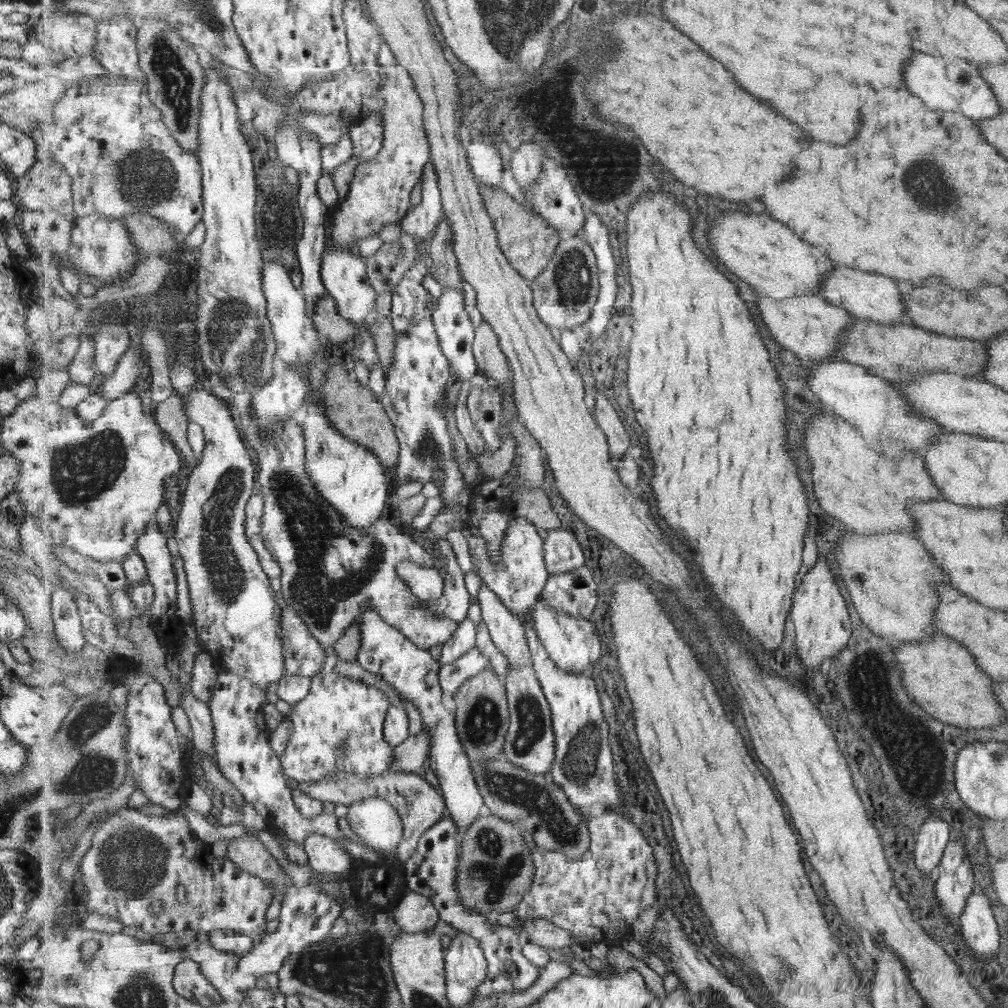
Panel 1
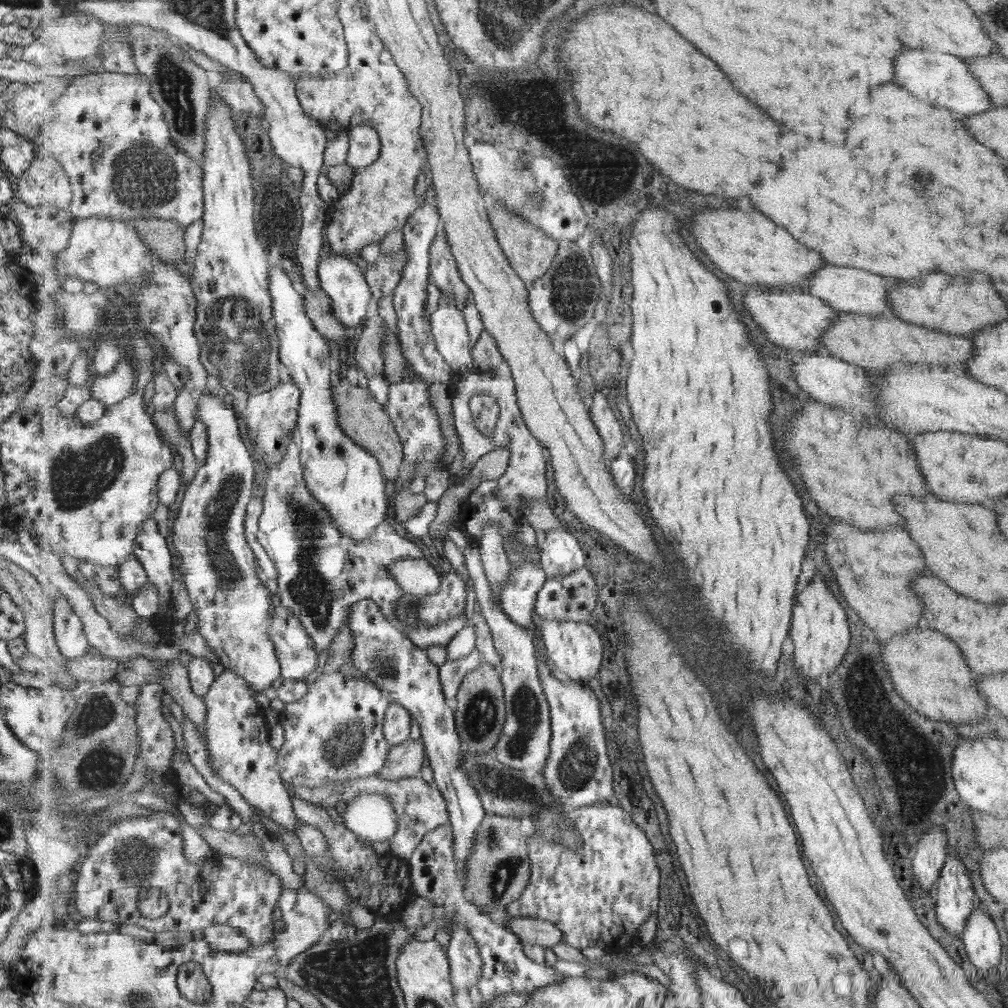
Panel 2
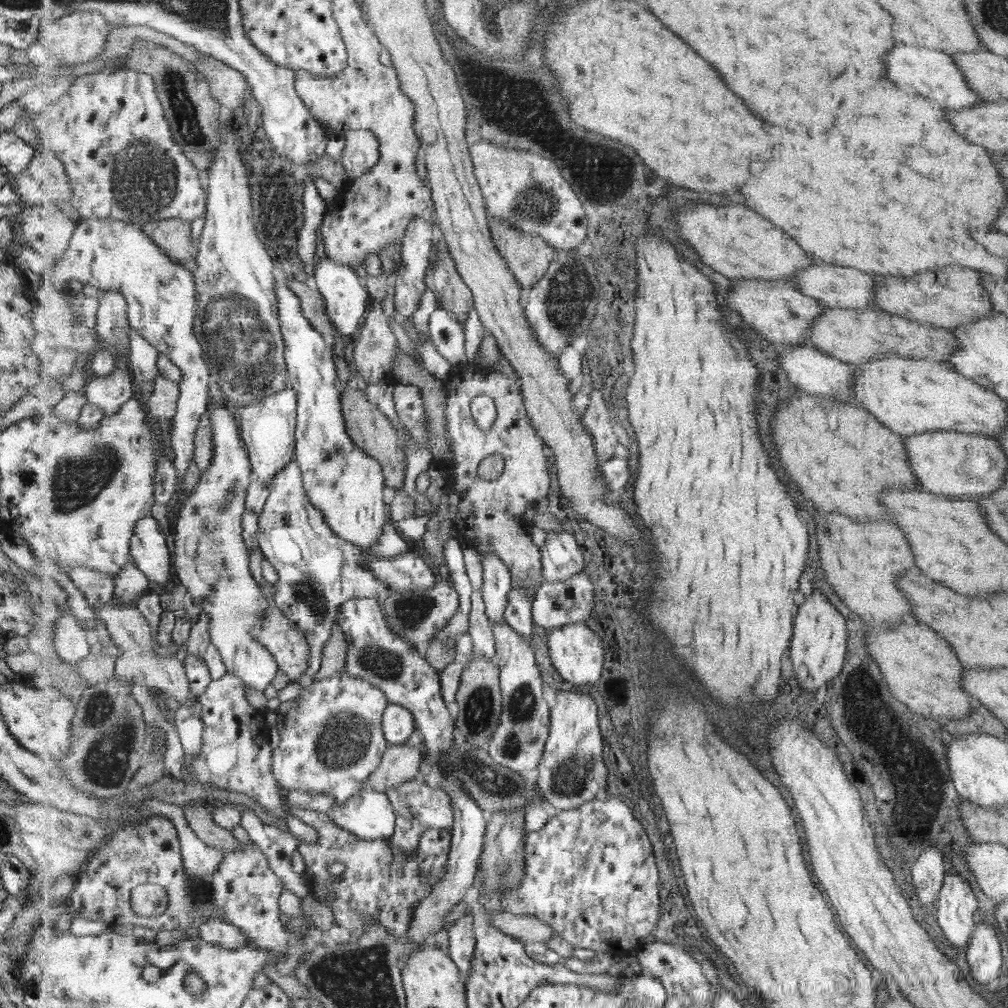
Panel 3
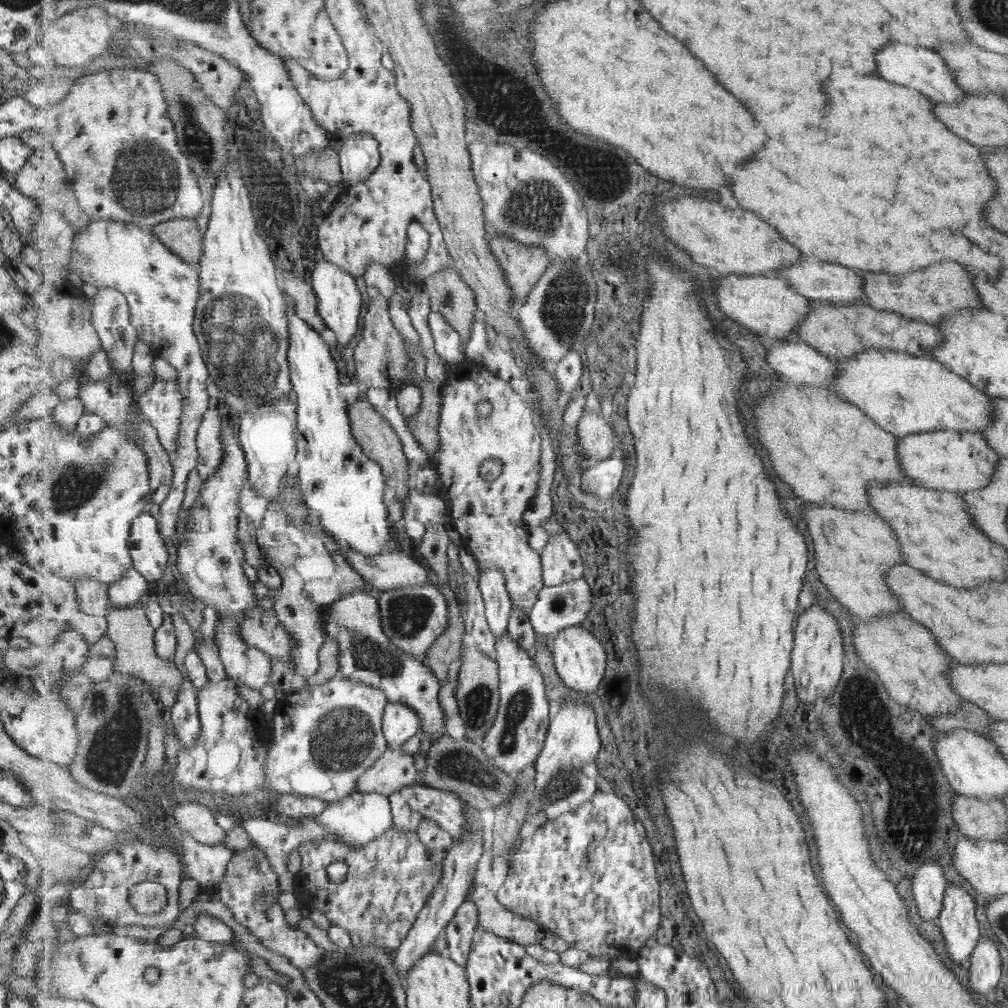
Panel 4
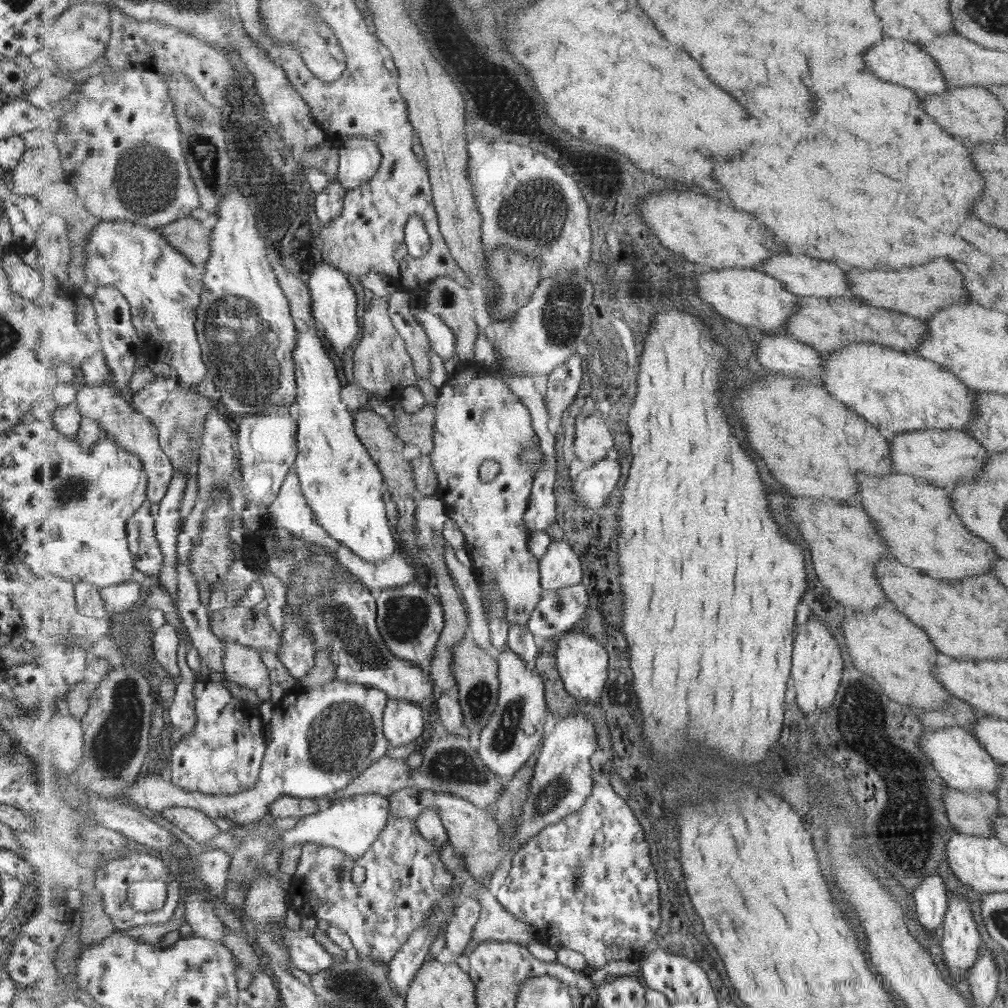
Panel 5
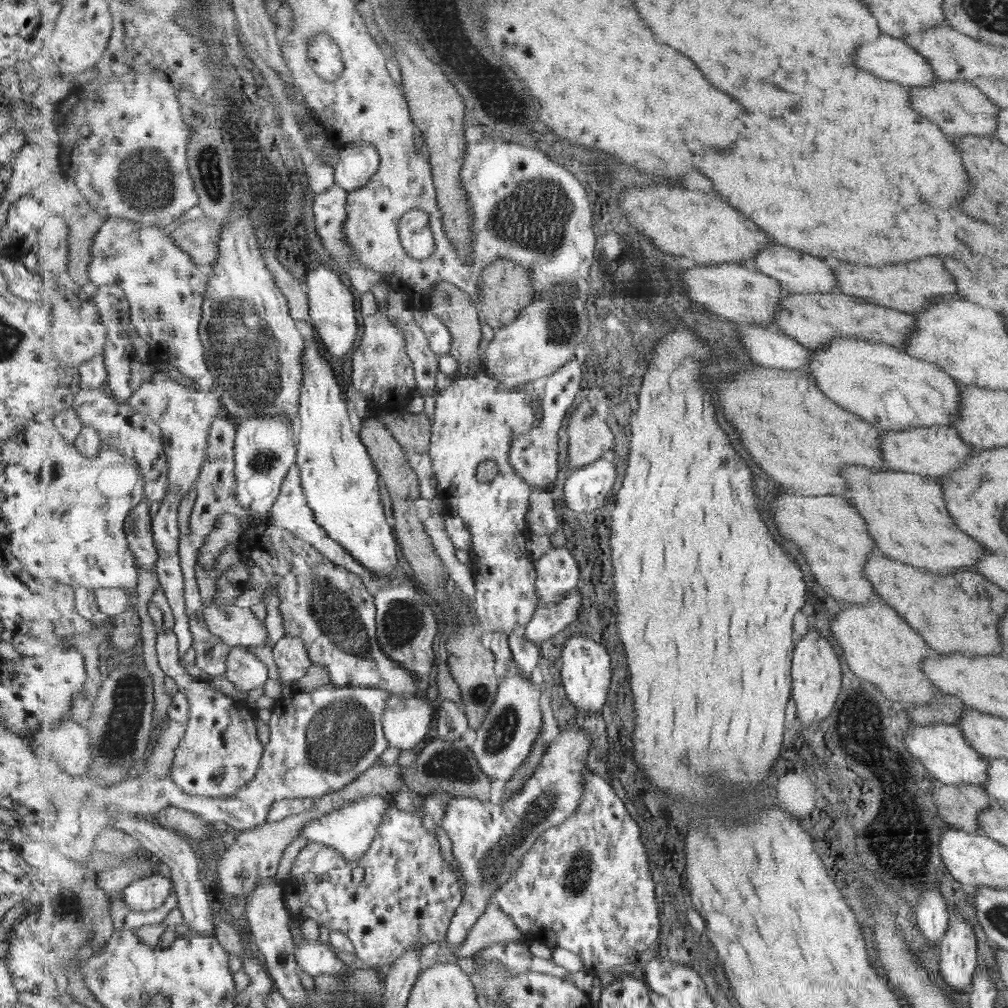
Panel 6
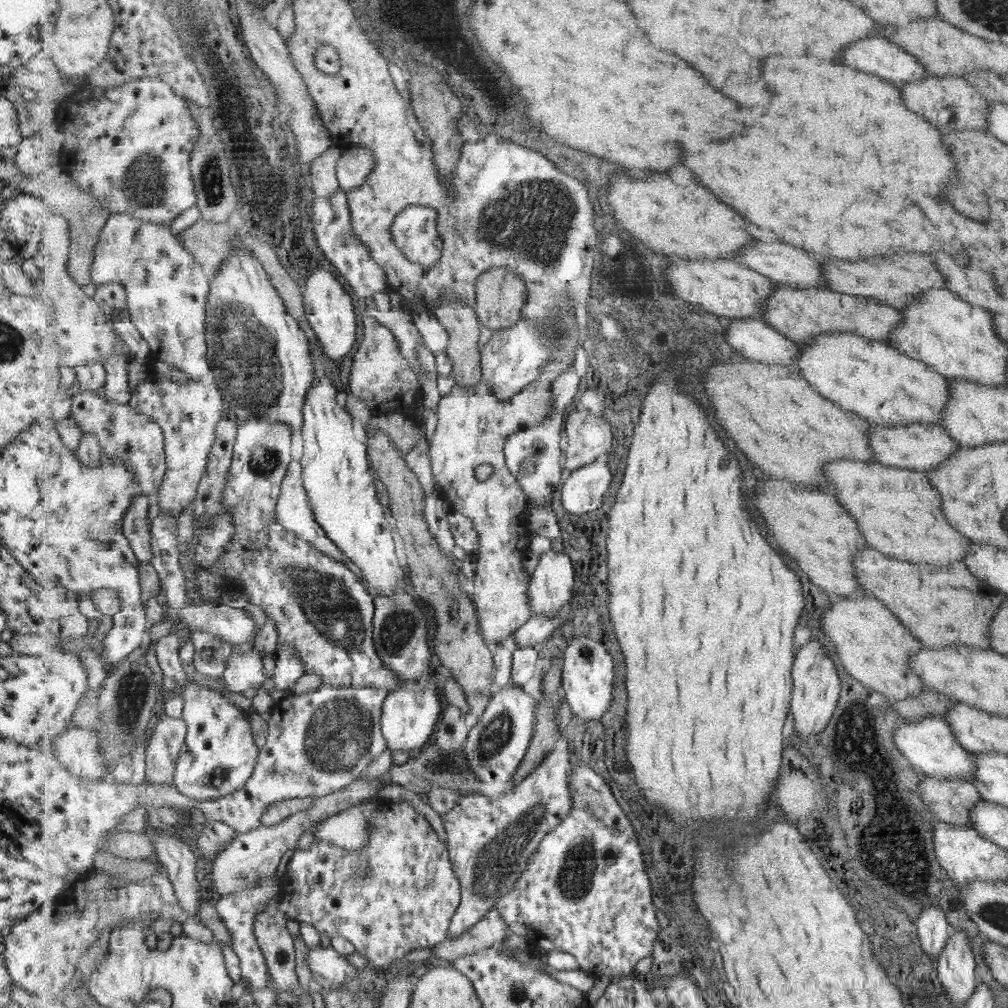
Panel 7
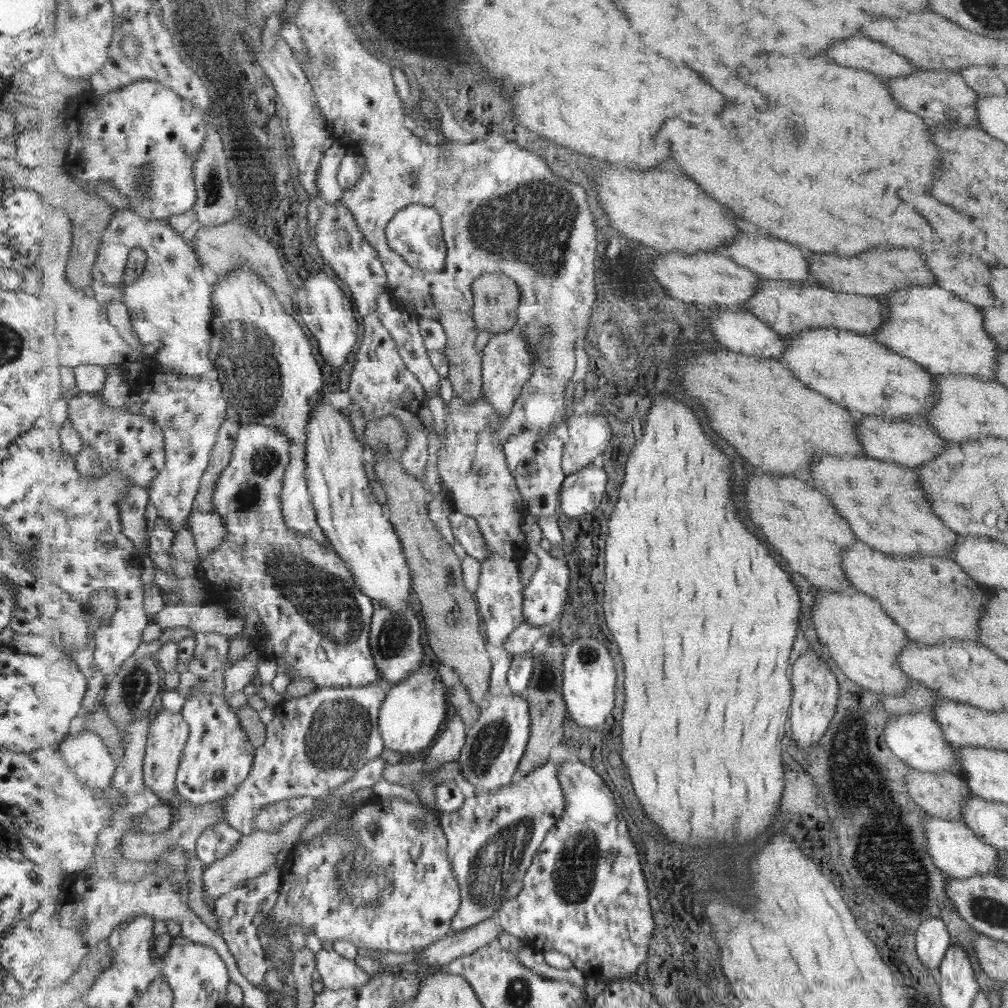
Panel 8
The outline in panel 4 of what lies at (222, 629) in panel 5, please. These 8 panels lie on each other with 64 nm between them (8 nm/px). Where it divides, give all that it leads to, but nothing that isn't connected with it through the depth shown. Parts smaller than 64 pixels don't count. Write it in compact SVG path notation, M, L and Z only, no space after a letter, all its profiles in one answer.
M251 608L245 613L241 626L241 636L245 642L257 646L276 660L286 662L289 668L295 670L293 649L297 649L297 642L284 630L275 609Z

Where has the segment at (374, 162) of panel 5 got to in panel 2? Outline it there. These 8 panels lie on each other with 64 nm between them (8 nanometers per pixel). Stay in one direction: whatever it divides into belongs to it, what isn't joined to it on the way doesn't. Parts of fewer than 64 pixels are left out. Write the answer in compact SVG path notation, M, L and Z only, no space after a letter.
M373 124L359 125L347 130L350 149L347 164L355 171L367 168L377 160L382 151L382 140Z

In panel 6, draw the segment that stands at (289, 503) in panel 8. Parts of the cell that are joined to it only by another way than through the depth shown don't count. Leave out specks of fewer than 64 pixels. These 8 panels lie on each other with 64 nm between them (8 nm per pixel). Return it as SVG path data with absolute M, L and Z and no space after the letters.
M297 462L292 466L292 469L289 470L288 476L285 477L284 480L285 482L282 485L280 497L272 509L271 518L273 519L273 524L278 527L283 527L291 533L297 534L303 541L310 542L311 545L317 547L317 550L321 550L322 554L329 560L337 563L341 567L345 567L354 574L365 575L366 578L369 578L373 583L379 582L381 586L386 586L393 583L407 582L405 574L403 574L403 570L401 570L399 564L395 566L394 572L389 577L373 575L369 568L365 568L359 560L355 560L341 544L329 536L325 528L316 521L314 511L309 507L308 497L305 495L304 486L302 485L301 468L297 465Z

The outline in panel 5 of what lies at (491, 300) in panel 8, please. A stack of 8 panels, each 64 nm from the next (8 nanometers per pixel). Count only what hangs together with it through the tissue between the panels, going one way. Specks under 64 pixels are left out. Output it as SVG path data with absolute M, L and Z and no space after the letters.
M497 248L495 253L489 257L489 270L492 271L493 282L497 282L497 301L495 301L495 316L490 314L494 321L513 320L520 308L532 300L533 292L540 284L541 262L537 258L529 258L525 254L515 253L511 248Z

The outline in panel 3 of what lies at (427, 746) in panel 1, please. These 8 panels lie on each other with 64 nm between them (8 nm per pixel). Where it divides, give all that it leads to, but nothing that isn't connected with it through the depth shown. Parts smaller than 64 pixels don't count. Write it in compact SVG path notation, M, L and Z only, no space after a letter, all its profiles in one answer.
M407 745L389 746L385 751L384 760L369 775L363 787L385 794L389 788L418 779L419 764L425 759L418 748Z

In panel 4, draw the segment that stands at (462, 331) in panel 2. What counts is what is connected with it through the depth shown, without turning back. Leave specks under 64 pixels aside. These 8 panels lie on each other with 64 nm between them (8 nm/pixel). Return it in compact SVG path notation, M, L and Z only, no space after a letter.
M431 311L428 314L428 326L434 339L435 351L441 359L449 364L467 359L461 334L441 312Z

